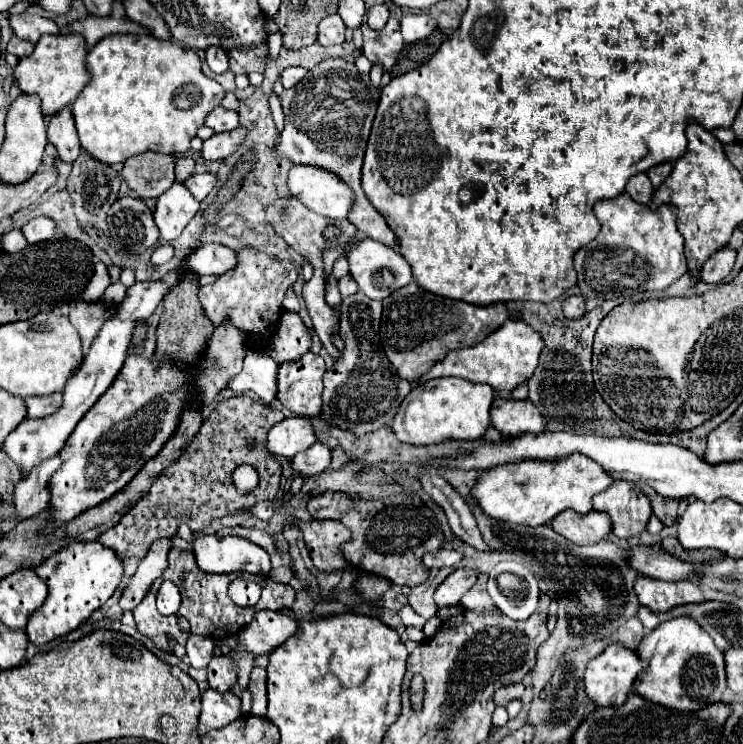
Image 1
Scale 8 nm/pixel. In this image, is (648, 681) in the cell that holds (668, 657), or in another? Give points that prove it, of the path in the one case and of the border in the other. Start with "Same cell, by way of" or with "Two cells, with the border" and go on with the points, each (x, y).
Same cell, by way of (664, 674)

